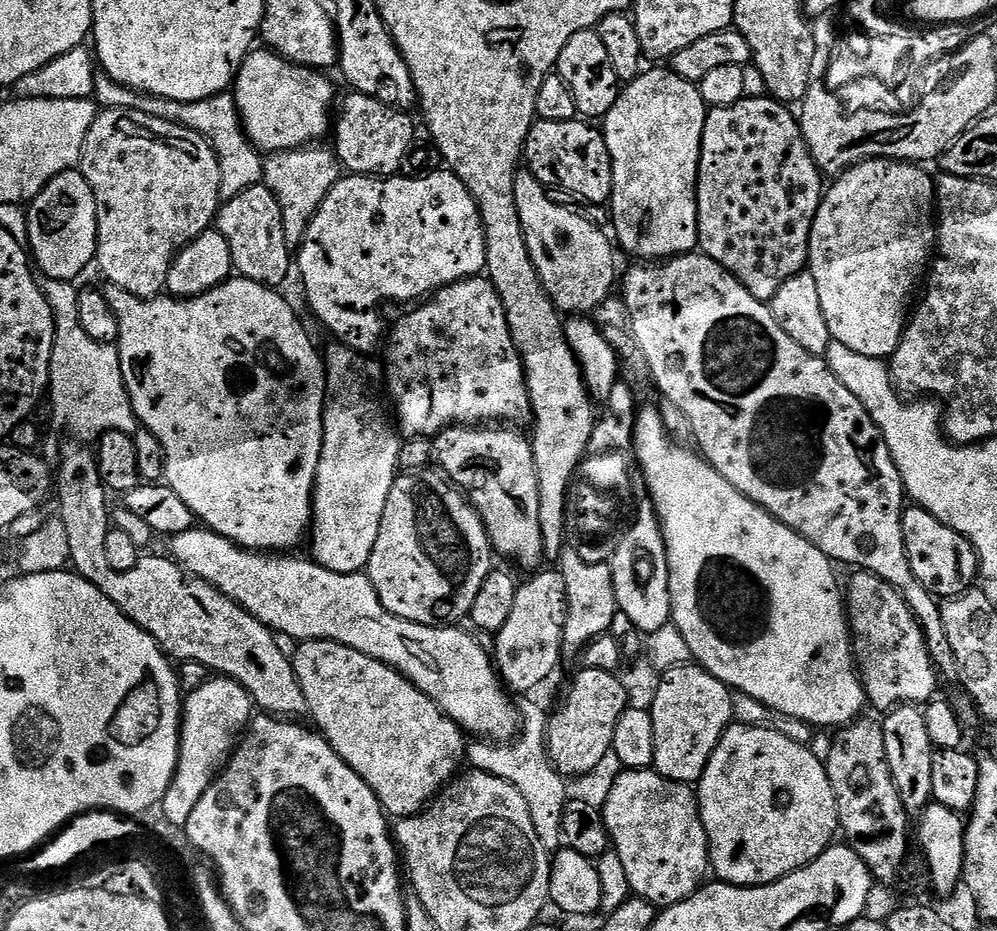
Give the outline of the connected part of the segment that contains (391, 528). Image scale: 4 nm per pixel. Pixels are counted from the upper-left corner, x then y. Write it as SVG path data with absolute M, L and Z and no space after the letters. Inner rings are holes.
M429 466L420 472L397 475L390 498L386 498L386 510L382 510L382 526L378 526L378 538L366 569L368 581L390 614L419 624L455 625L471 613L482 582L494 570L492 560L494 549L482 518L443 472Z

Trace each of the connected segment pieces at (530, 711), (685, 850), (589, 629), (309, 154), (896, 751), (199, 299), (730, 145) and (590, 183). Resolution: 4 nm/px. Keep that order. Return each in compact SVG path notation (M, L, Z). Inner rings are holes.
M532 698L521 699L518 711L522 723L515 739L511 742L469 743L466 748L466 760L477 772L494 774L494 778L510 782L510 786L514 786L514 790L518 790L518 794L526 798L526 810L530 810L534 830L538 833L538 842L542 842L542 846L549 854L555 854L562 847L562 810L570 799L570 784L548 757L549 717L546 712L544 716L543 710L532 701Z
M624 770L610 794L603 797L602 811L611 847L614 852L616 848L620 868L624 871L623 883L628 885L633 897L647 900L663 910L689 900L705 883L704 875L710 872L708 839L700 817L700 801L689 785L662 778L654 770Z
M566 546L558 557L558 571L566 582L565 622L563 632L563 655L576 657L585 645L597 637L605 635L618 615L616 595L613 590L611 567L607 563L590 564L585 562L571 546Z
M305 146L291 148L289 152L274 152L265 159L264 179L265 188L269 188L278 198L278 206L282 210L282 226L286 230L286 242L289 249L299 249L304 241L306 230L326 194L342 178L342 165L336 158L336 153L331 147Z
M897 705L882 720L883 745L886 746L887 765L894 778L899 800L909 815L919 815L931 803L931 767L934 749L927 733L923 711L915 705Z
M229 278L229 279L227 279L227 280L225 280L225 281L224 281L224 283L223 283L223 284L219 284L219 285L218 285L218 287L217 287L217 288L211 288L211 289L210 289L210 290L209 290L209 292L207 292L207 293L206 293L206 294L202 294L202 295L201 295L201 296L192 296L192 297L191 297L191 298L190 298L190 299L189 299L189 300L182 300L182 299L179 299L179 298L177 298L177 297L175 297L175 296L169 296L169 295L167 295L167 294L161 294L161 295L159 295L159 296L154 296L154 297L152 297L152 299L151 299L151 300L143 300L143 299L142 299L142 298L138 298L138 297L137 297L137 296L135 296L135 295L134 295L134 294L130 294L130 293L129 293L129 292L127 292L127 291L126 291L126 290L122 290L122 289L121 289L121 288L119 288L119 287L118 287L118 286L114 286L114 285L113 285L113 284L110 284L110 283L105 283L105 284L104 284L104 285L103 285L103 288L102 288L102 291L103 291L103 293L104 293L104 297L105 297L105 298L106 298L106 302L110 302L110 310L114 310L114 312L115 312L115 313L116 313L116 317L117 317L117 318L118 318L118 330L119 330L119 331L120 331L120 340L121 340L121 341L122 341L122 343L121 343L121 344L120 344L120 345L119 345L119 350L120 350L120 361L121 361L121 362L122 362L122 378L123 378L123 379L124 379L124 381L125 381L125 382L126 382L126 390L127 390L127 391L128 391L128 393L129 393L129 394L130 394L130 402L131 402L131 403L132 403L132 405L133 405L133 406L134 406L134 410L135 410L135 411L136 411L136 418L137 418L137 421L139 421L139 423L140 423L140 424L141 424L141 425L143 425L143 427L144 427L144 428L145 428L145 429L146 429L146 431L147 431L147 432L149 432L149 433L150 433L150 434L154 434L154 438L158 438L158 442L162 442L162 450L163 450L163 451L164 451L164 453L165 453L165 454L166 454L166 470L165 470L165 471L164 471L164 474L165 474L165 477L166 477L166 483L167 483L167 485L168 485L168 487L169 487L169 488L172 488L172 489L173 489L173 490L174 490L174 494L178 494L178 498L182 498L182 502L186 502L186 506L190 506L190 510L191 510L191 511L192 511L192 513L193 513L193 514L195 514L195 516L196 516L196 518L197 518L197 521L199 521L199 523L200 523L200 524L201 524L201 525L203 525L203 527L205 527L205 528L209 528L209 529L210 529L210 530L211 530L211 532L216 532L216 533L218 533L218 534L219 534L219 536L221 536L221 537L222 537L222 538L226 538L226 539L227 539L227 540L232 540L232 541L233 541L233 542L234 542L234 543L235 543L235 544L237 544L237 545L238 545L238 546L242 546L242 547L243 547L243 548L249 548L249 550L251 550L251 551L252 551L252 552L266 552L266 553L269 553L269 554L284 554L284 553L287 553L287 552L288 552L288 551L289 551L289 550L296 550L296 547L298 547L298 546L299 546L299 544L300 544L300 539L302 539L302 538L303 538L303 536L304 536L304 539L305 539L305 537L307 537L307 536L308 536L308 535L309 535L309 532L310 532L310 525L311 525L311 523L312 523L312 492L313 492L313 490L314 490L314 489L316 489L316 475L317 475L317 474L318 474L318 466L319 466L319 465L320 465L320 459L321 459L321 458L322 458L322 438L323 438L323 437L324 437L324 399L325 399L325 398L326 398L326 374L325 374L325 373L324 373L324 362L323 362L323 359L322 359L322 352L321 352L321 349L319 349L319 350L318 350L318 349L316 349L316 348L315 348L315 346L314 346L314 345L312 345L312 340L311 340L311 338L310 338L310 337L308 337L308 332L307 332L307 330L306 330L306 329L304 329L304 324L303 324L303 322L302 322L302 321L300 321L300 320L299 320L299 318L298 318L298 317L296 317L296 312L295 312L295 310L294 310L294 309L292 309L292 308L291 308L291 306L290 306L290 305L288 305L288 304L287 304L287 302L286 302L286 301L284 301L284 300L283 300L283 298L282 298L282 297L280 297L280 296L279 296L279 295L280 295L280 294L281 294L281 293L280 293L280 292L279 292L279 291L277 291L277 289L275 289L275 288L267 288L267 286L265 286L265 284L259 284L259 283L258 283L258 282L254 282L254 281L253 281L253 280L246 280L246 279L243 279L243 278Z
M750 96L738 102L734 102L730 106L722 106L721 108L711 109L706 118L706 126L702 130L702 146L700 147L700 161L698 162L698 178L696 179L696 205L698 206L698 248L703 255L708 256L714 262L718 262L718 266L722 266L724 271L729 272L733 278L735 278L743 288L750 290L750 294L754 298L765 302L771 302L774 298L774 294L778 294L778 289L781 288L782 282L786 282L786 278L790 278L794 274L805 271L808 262L808 243L810 242L810 230L812 229L812 223L814 218L818 214L818 206L820 201L826 191L825 181L820 181L822 179L822 173L820 167L814 162L814 158L810 154L810 150L806 146L806 138L802 134L800 129L800 121L798 119L797 113L793 111L791 107L787 104L781 104L779 100L773 100L768 96Z
M537 119L524 144L523 159L527 171L532 172L545 186L557 184L588 204L607 205L612 199L612 159L610 150L606 150L606 138L599 127L583 119L566 122Z

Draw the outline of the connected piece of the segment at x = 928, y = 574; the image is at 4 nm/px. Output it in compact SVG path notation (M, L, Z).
M908 506L902 518L902 542L906 542L906 558L914 578L937 598L962 596L977 583L980 576L980 560L976 557L974 546L958 530L950 530L938 518L934 518L925 508Z

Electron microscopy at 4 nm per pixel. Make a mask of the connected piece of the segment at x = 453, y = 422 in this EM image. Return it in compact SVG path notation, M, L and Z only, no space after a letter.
M483 275L469 276L466 280L459 280L440 288L427 297L419 306L413 308L416 309L413 312L406 313L393 328L391 325L386 336L387 344L389 340L388 349L386 349L386 344L383 349L383 352L385 351L384 360L382 359L382 380L385 385L388 383L388 396L392 399L393 406L396 407L394 420L399 431L405 437L432 438L446 426L476 426L481 422L516 422L512 420L527 421L531 417L532 403L528 398L528 384L524 380L524 364L520 361L520 355L512 341L508 315L502 306L502 298L498 298L498 290L494 290L491 280Z

